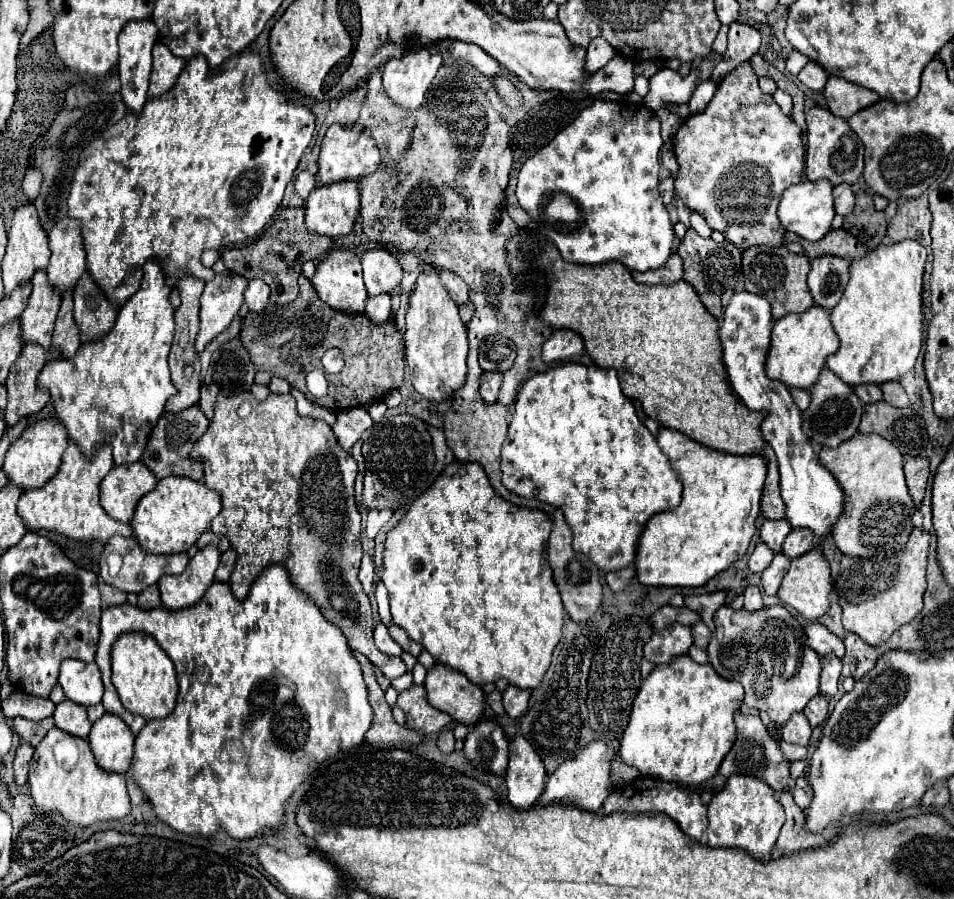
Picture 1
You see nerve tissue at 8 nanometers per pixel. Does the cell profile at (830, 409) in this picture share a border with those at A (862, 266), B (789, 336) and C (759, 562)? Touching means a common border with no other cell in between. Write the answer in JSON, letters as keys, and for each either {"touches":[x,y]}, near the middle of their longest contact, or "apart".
{"A":{"touches":[839,377]},"B":{"touches":[817,379]},"C":"apart"}

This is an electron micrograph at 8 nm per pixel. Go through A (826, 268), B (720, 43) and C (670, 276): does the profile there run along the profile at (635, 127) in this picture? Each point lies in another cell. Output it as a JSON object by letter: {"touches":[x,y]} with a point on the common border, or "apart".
{"A":"apart","B":"apart","C":{"touches":[655,268]}}

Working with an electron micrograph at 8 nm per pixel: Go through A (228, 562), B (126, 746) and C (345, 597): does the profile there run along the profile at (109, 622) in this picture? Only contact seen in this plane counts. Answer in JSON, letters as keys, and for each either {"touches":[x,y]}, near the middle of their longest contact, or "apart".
{"A":{"touches":[221,582]},"B":{"touches":[132,754]},"C":{"touches":[296,589]}}

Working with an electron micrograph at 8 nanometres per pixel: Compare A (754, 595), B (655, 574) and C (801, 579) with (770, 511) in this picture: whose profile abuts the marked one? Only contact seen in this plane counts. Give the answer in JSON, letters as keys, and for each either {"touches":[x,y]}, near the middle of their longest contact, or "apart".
{"A":"apart","B":{"touches":[762,496]},"C":"apart"}

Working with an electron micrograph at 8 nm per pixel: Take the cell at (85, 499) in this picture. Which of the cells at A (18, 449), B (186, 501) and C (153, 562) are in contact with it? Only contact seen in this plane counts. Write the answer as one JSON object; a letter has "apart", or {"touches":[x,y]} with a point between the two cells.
{"A":{"touches":[54,474]},"B":{"touches":[132,529]},"C":{"touches":[118,535]}}

